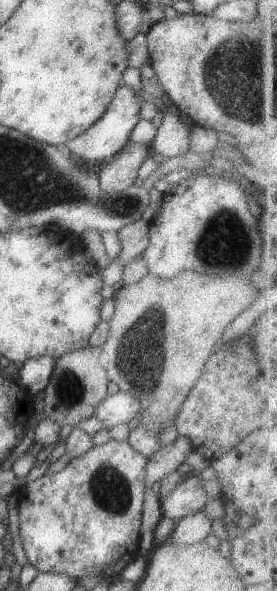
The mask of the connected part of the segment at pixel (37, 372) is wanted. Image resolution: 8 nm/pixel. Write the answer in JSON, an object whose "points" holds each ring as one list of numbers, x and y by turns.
{"points":[[49,356,24,361,21,369,18,369,17,383,27,388,32,395,36,395,39,391,46,389,55,362,56,358]]}

